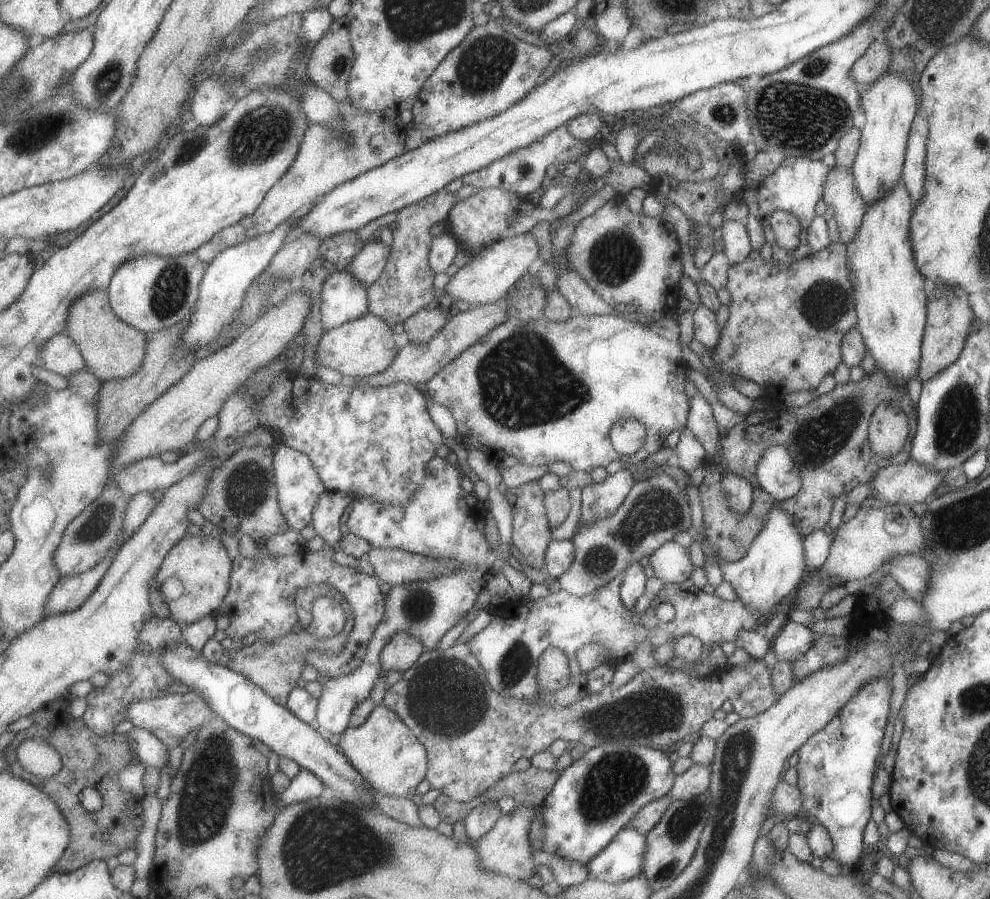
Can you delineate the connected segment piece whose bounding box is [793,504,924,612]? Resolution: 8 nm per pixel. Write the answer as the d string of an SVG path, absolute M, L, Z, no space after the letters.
M888 504L882 508L859 506L855 516L837 530L823 566L805 574L795 592L793 609L809 612L815 610L819 607L820 597L829 588L843 586L850 580L865 579L872 572L882 569L891 556L919 555L924 548L924 539L918 518L907 505Z

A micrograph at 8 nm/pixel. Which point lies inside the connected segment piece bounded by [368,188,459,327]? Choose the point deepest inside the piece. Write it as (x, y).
(406, 287)

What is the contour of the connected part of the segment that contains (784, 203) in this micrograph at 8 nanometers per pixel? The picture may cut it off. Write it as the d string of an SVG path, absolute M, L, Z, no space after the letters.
M786 157L770 176L761 180L758 192L761 199L769 204L770 210L786 211L787 213L792 214L797 218L797 221L799 221L799 225L801 226L799 245L793 252L786 252L781 249L773 239L768 214L759 219L763 228L764 242L771 247L772 260L781 263L789 263L791 261L799 261L810 254L811 251L806 242L807 228L816 216L814 206L822 198L823 184L825 183L825 178L828 173L829 170L827 166L825 166L823 162L820 162L820 160L817 161L802 157Z

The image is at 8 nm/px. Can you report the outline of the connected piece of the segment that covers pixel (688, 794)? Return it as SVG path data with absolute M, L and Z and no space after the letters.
M694 763L685 772L674 776L668 796L672 799L691 799L708 790L712 769L709 765Z

